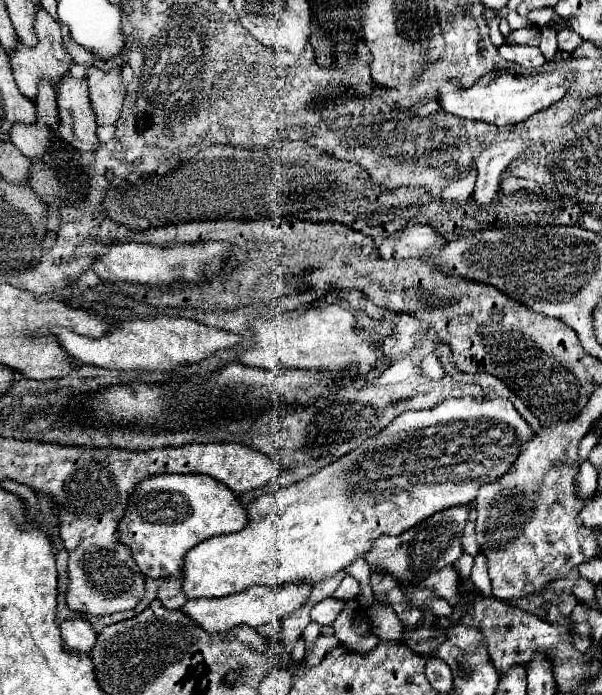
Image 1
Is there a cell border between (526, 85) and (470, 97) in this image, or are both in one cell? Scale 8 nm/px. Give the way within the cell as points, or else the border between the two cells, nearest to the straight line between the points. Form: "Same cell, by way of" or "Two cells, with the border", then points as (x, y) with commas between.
Same cell, by way of (498, 90)

